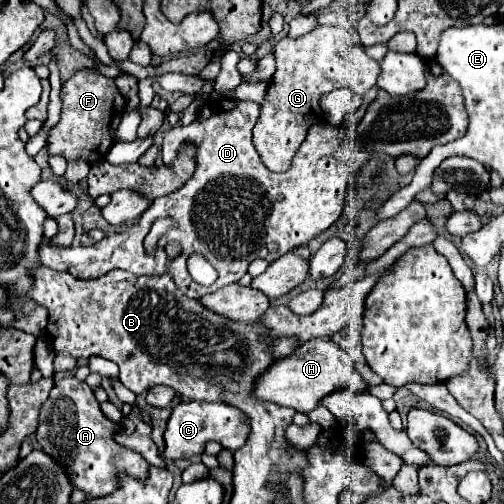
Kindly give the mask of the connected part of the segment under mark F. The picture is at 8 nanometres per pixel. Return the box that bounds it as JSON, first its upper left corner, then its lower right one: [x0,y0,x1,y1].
[46,68,126,164]

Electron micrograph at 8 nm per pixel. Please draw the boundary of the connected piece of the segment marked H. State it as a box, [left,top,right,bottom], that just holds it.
[252,338,366,412]

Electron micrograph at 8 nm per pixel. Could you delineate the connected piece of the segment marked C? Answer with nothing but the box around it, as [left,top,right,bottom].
[162,402,250,460]

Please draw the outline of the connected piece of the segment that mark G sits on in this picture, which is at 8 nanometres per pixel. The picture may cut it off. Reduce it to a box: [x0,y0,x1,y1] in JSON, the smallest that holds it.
[253,26,382,172]

